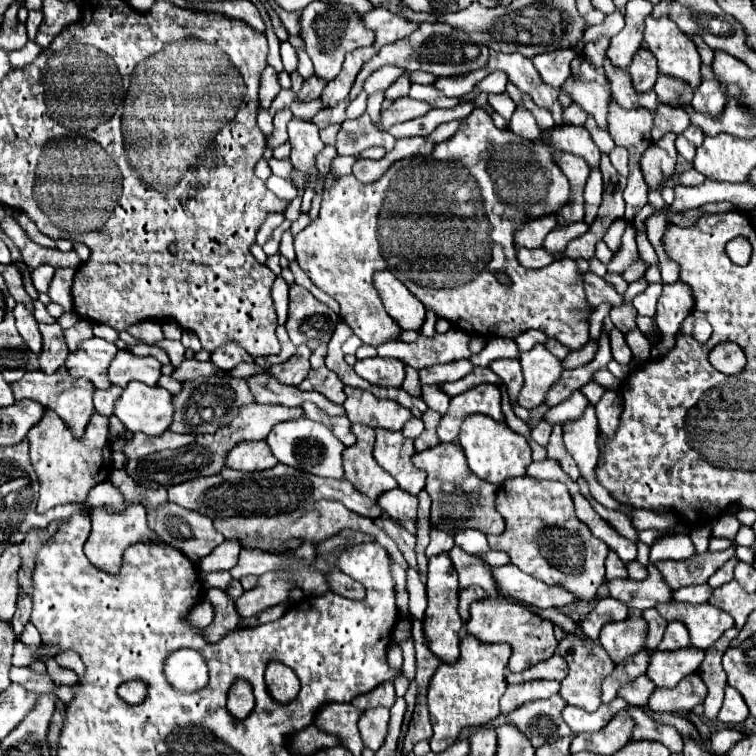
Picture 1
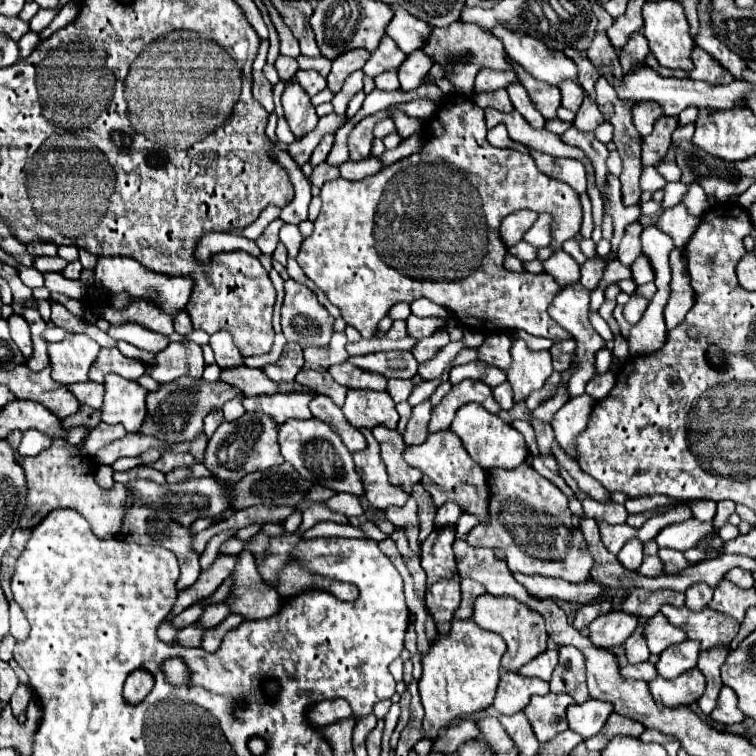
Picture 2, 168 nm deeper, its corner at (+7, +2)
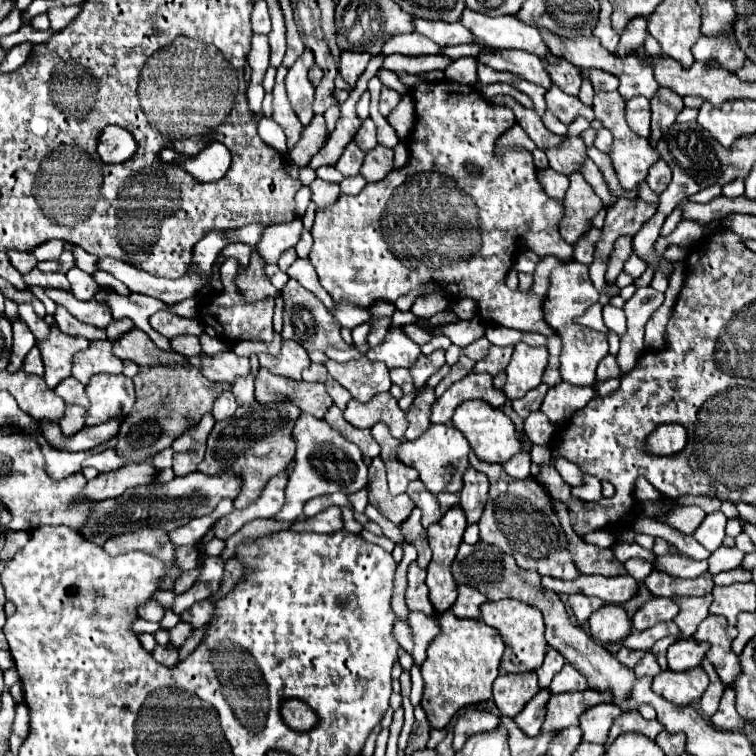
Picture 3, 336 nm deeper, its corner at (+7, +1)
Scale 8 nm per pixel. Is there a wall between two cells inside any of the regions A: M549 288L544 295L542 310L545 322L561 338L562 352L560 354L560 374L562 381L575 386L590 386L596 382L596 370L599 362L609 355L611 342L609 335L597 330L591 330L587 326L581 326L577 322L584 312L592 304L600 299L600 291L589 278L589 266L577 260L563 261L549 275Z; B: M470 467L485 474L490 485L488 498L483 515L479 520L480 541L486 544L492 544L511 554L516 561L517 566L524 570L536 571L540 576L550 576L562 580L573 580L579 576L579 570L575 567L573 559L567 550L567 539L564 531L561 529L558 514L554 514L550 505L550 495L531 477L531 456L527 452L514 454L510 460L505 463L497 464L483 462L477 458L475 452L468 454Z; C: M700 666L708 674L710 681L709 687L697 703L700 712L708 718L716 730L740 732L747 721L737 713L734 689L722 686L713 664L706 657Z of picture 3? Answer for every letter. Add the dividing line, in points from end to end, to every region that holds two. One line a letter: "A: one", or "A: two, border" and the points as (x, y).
A: one
B: two, border (500, 465), (513, 477), (518, 479), (530, 477)
C: two, border (726, 689), (720, 697), (718, 707), (709, 719)

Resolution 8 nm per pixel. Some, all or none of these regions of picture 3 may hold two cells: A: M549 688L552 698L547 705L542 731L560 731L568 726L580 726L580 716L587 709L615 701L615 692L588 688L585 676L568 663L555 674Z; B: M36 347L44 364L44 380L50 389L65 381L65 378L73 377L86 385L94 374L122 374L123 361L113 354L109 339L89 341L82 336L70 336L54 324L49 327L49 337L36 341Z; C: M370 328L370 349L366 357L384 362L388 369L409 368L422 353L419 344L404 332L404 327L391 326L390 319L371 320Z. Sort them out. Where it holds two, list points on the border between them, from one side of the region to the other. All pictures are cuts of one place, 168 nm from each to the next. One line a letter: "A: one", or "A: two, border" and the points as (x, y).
A: two, border (587, 689), (569, 691), (552, 694)
B: two, border (90, 341), (72, 357), (71, 376)
C: two, border (391, 326), (381, 340), (370, 348)

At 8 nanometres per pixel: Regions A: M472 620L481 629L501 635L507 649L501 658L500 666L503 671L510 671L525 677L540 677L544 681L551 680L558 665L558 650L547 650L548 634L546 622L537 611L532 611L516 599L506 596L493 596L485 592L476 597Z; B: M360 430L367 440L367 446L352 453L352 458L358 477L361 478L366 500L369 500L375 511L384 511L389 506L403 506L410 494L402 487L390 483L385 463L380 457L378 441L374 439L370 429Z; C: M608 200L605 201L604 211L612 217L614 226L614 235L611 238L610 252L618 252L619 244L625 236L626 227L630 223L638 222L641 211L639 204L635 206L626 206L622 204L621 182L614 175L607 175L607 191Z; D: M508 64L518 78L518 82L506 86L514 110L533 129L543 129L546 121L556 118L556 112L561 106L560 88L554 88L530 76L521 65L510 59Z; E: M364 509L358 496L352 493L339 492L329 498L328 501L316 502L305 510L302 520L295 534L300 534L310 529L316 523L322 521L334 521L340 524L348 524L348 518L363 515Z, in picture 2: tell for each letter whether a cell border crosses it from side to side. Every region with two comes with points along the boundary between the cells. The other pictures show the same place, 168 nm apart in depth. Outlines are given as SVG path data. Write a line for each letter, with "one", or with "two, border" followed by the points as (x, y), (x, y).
A: two, border (546, 650), (539, 652), (516, 672)
B: one
C: one
D: two, border (519, 82), (528, 95), (533, 107), (546, 120)
E: two, border (324, 502), (332, 512), (342, 513), (347, 518)

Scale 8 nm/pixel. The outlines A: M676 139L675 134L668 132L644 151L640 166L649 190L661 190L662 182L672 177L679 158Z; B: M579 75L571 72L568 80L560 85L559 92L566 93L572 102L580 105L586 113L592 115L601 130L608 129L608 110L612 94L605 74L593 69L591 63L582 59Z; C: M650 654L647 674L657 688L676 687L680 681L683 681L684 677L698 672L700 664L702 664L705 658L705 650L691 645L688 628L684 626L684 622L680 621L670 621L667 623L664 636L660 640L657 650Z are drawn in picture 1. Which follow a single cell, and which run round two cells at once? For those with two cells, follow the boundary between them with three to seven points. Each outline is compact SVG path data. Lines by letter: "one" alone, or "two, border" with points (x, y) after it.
A: one
B: one
C: two, border (690, 643), (688, 646), (675, 650), (657, 650)

